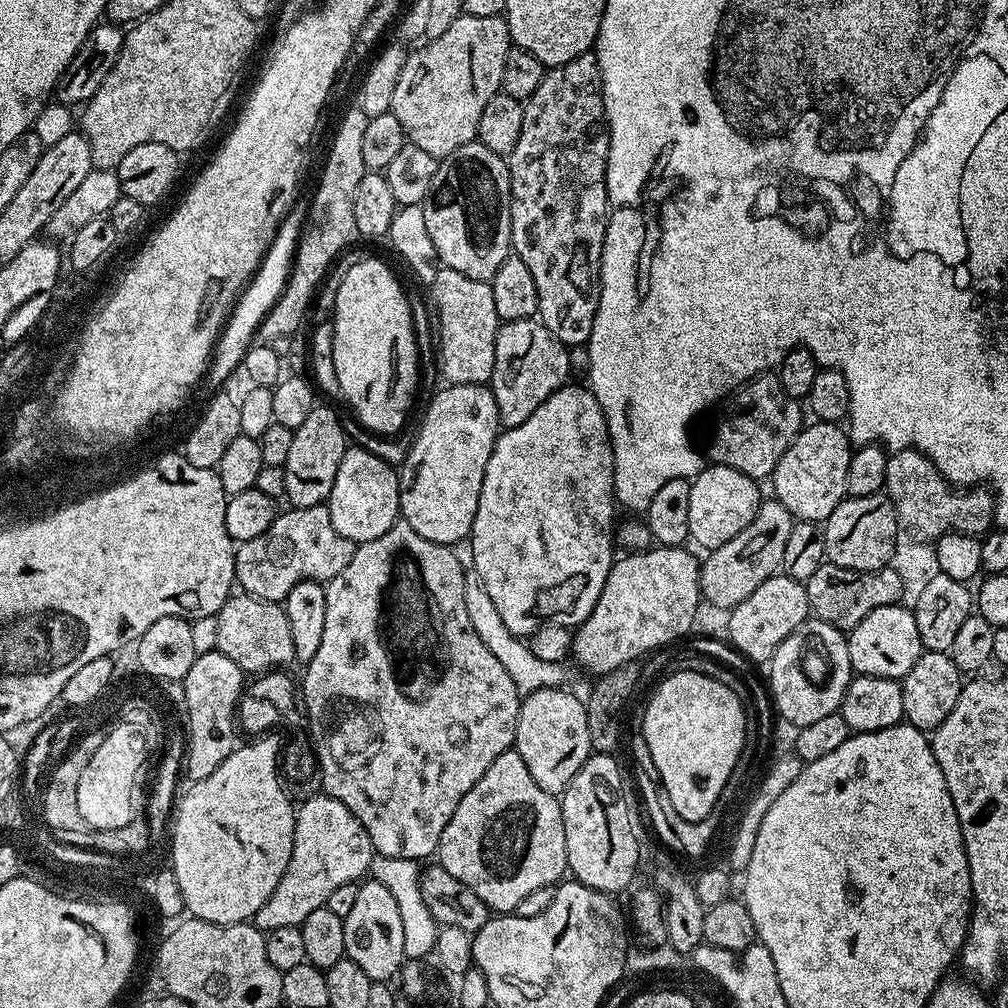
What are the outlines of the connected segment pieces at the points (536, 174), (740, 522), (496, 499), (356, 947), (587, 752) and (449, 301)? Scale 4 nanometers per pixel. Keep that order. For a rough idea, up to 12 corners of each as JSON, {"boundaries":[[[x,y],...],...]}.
{"boundaries":[[[595,51],[545,71],[506,157],[538,319],[587,345],[608,229]],[[709,463],[691,477],[691,543],[711,550],[758,514],[761,485]],[[591,387],[504,428],[470,543],[506,630],[579,626],[614,563]],[[371,878],[346,914],[345,957],[388,982],[406,963],[394,894]],[[523,697],[514,751],[563,794],[593,755],[585,701]],[[440,266],[430,287],[448,384],[488,384],[491,283]]]}

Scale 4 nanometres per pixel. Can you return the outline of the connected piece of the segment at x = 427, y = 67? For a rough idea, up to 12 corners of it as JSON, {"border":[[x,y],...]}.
{"border":[[461,14],[407,53],[391,112],[443,158],[476,140],[513,47]]}

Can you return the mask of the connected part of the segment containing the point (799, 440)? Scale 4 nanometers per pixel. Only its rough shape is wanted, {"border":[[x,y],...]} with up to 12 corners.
{"border":[[839,423],[801,428],[771,474],[797,521],[845,499],[854,445]]}

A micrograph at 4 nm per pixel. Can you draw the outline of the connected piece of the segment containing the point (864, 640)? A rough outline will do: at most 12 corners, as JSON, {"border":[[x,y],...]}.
{"border":[[903,603],[847,633],[853,673],[900,680],[921,654]]}

